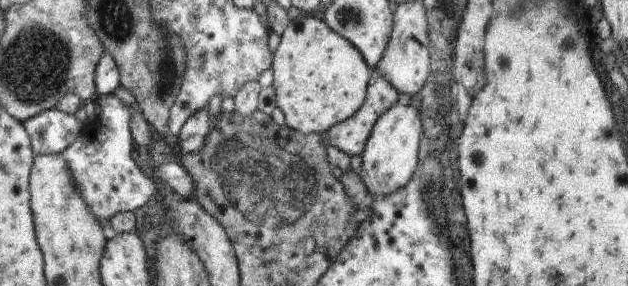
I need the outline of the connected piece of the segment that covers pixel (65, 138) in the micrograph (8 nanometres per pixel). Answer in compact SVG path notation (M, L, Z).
M54 109L23 124L31 133L36 155L56 156L66 151L78 139L82 123L78 123L73 115Z

